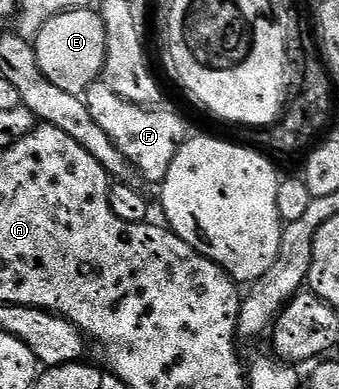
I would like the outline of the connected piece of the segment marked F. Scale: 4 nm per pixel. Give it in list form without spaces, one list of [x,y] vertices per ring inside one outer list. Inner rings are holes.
[[[100,80],[94,82],[88,88],[85,101],[89,108],[89,116],[101,124],[105,136],[121,148],[121,152],[131,161],[140,175],[143,174],[149,181],[162,184],[169,172],[169,164],[173,164],[173,156],[177,156],[180,146],[185,141],[183,134],[183,122],[171,110],[164,108],[148,108],[138,106],[113,92],[106,82]]]

